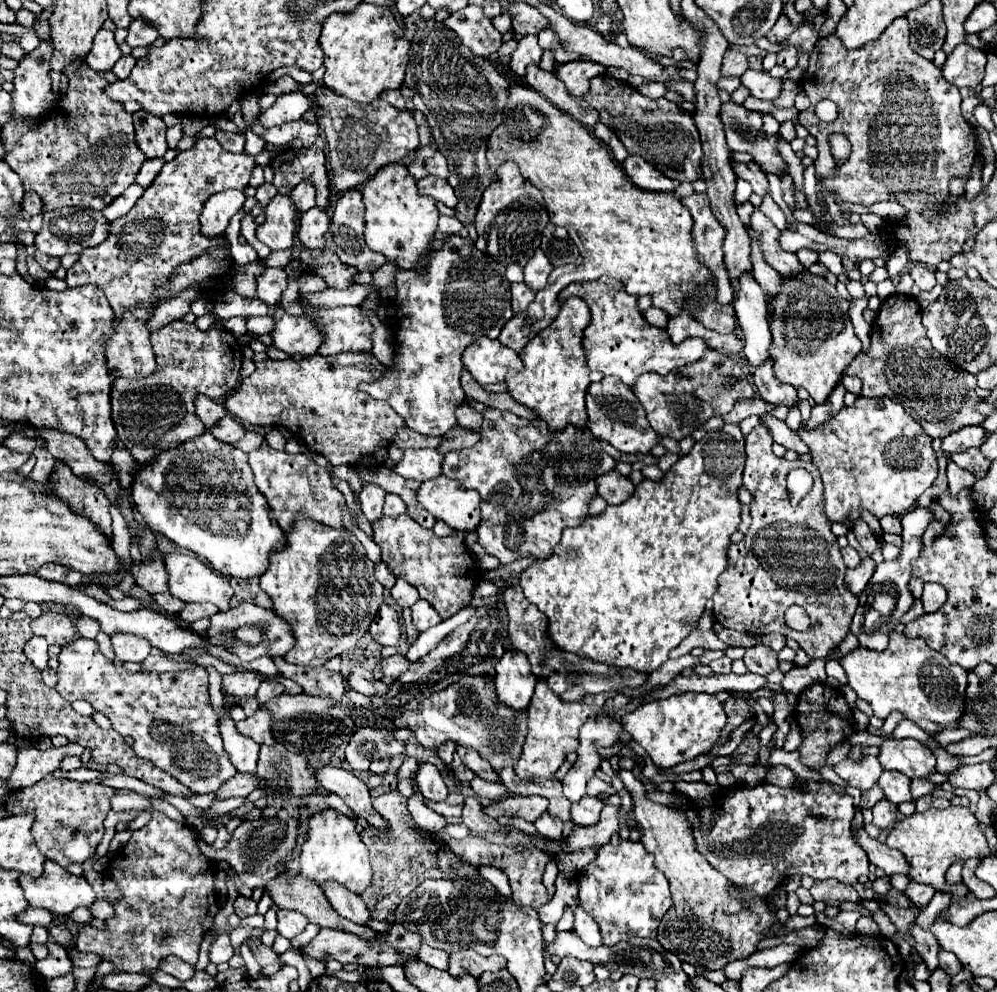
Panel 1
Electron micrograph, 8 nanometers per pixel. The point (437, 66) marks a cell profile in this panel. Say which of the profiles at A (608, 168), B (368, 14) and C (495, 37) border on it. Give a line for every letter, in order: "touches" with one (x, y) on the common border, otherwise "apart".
A: touches (494, 129)
B: touches (407, 64)
C: touches (461, 42)

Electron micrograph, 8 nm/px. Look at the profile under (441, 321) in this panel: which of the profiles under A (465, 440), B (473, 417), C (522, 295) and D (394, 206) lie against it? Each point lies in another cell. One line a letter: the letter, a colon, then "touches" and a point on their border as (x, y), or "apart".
A: touches (448, 429)
B: touches (456, 409)
C: touches (511, 299)
D: touches (417, 262)

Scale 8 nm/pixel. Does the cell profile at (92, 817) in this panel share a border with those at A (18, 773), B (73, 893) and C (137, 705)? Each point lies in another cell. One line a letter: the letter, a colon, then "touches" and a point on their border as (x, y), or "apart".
A: touches (31, 784)
B: touches (53, 860)
C: apart

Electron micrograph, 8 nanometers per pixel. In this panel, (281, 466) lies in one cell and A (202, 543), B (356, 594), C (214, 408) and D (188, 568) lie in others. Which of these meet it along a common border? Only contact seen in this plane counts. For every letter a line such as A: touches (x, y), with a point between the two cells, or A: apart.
A: touches (263, 494)
B: touches (313, 519)
C: apart
D: apart

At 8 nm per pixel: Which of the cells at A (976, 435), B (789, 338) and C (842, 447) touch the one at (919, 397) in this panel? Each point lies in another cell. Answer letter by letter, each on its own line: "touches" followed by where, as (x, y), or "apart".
A: touches (954, 432)
B: touches (851, 362)
C: touches (902, 408)

